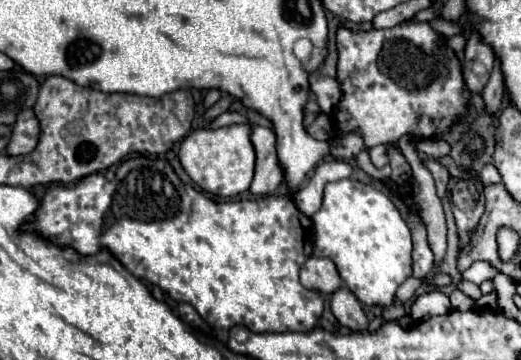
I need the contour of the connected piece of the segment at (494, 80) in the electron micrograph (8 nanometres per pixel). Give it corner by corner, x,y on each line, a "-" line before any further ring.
495,58
489,82
483,88
483,98
485,98
487,110
491,114
495,114
499,110
501,100
503,100
503,92
505,92
505,78
503,78
503,72
501,72
501,60

